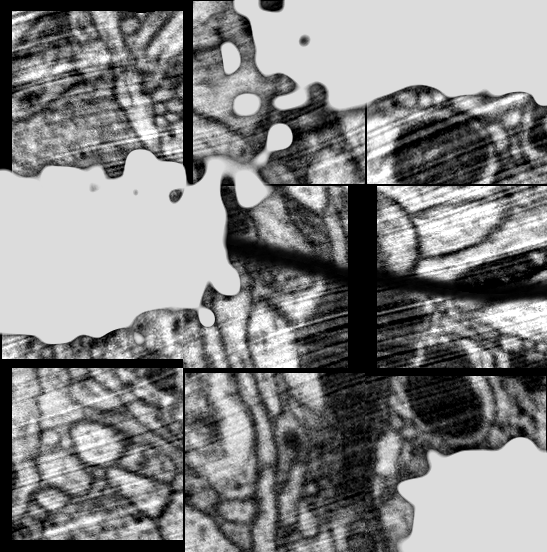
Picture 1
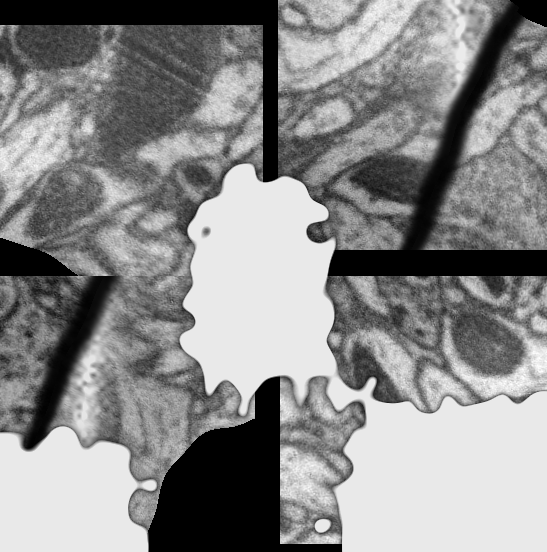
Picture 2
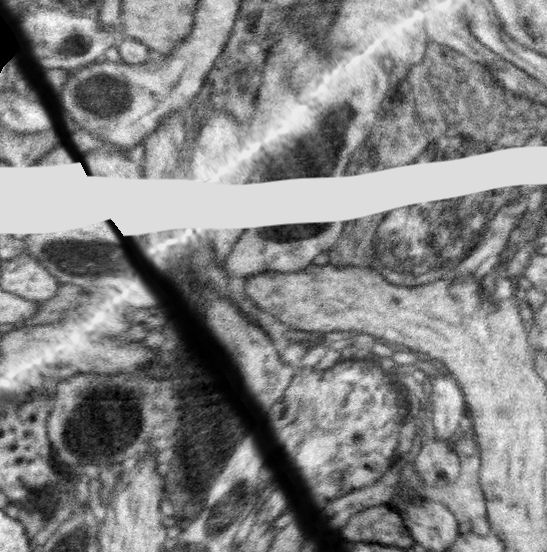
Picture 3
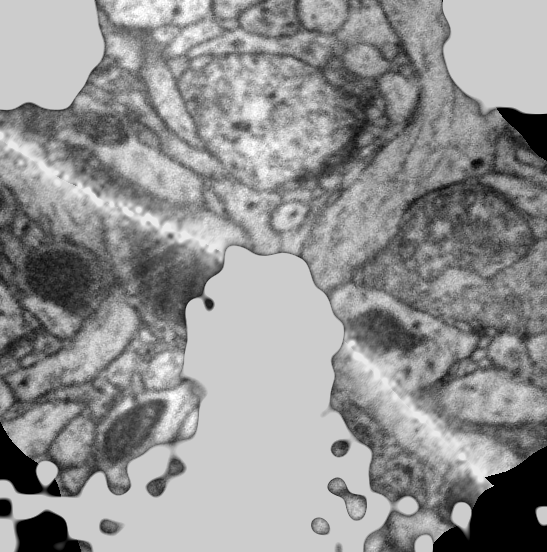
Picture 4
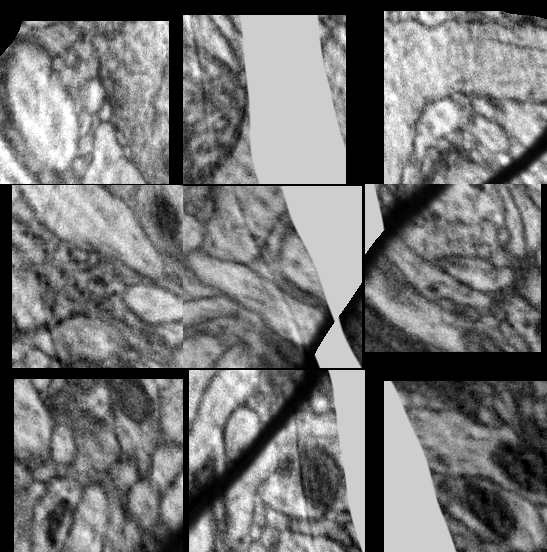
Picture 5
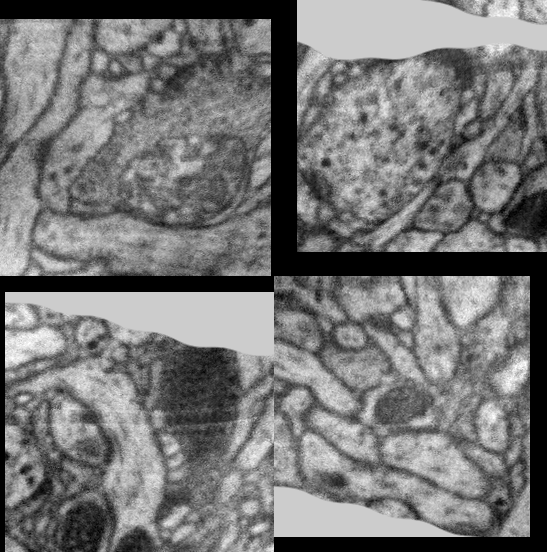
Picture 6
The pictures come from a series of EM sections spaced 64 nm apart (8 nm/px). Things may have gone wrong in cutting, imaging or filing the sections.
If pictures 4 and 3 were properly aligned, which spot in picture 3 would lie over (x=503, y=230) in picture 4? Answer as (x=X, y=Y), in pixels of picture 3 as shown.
(x=472, y=206)

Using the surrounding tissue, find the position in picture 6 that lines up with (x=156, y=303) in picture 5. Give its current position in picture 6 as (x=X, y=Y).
(x=489, y=422)

